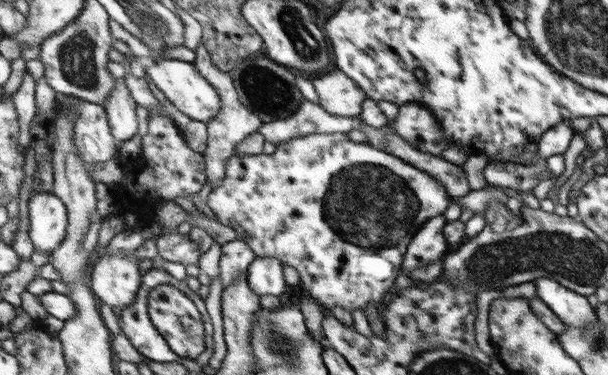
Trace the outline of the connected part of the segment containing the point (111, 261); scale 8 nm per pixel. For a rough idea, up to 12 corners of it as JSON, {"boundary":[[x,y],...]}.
{"boundary":[[158,238],[133,254],[99,258],[94,294],[118,312],[132,306],[143,283],[141,260],[159,256]]}

